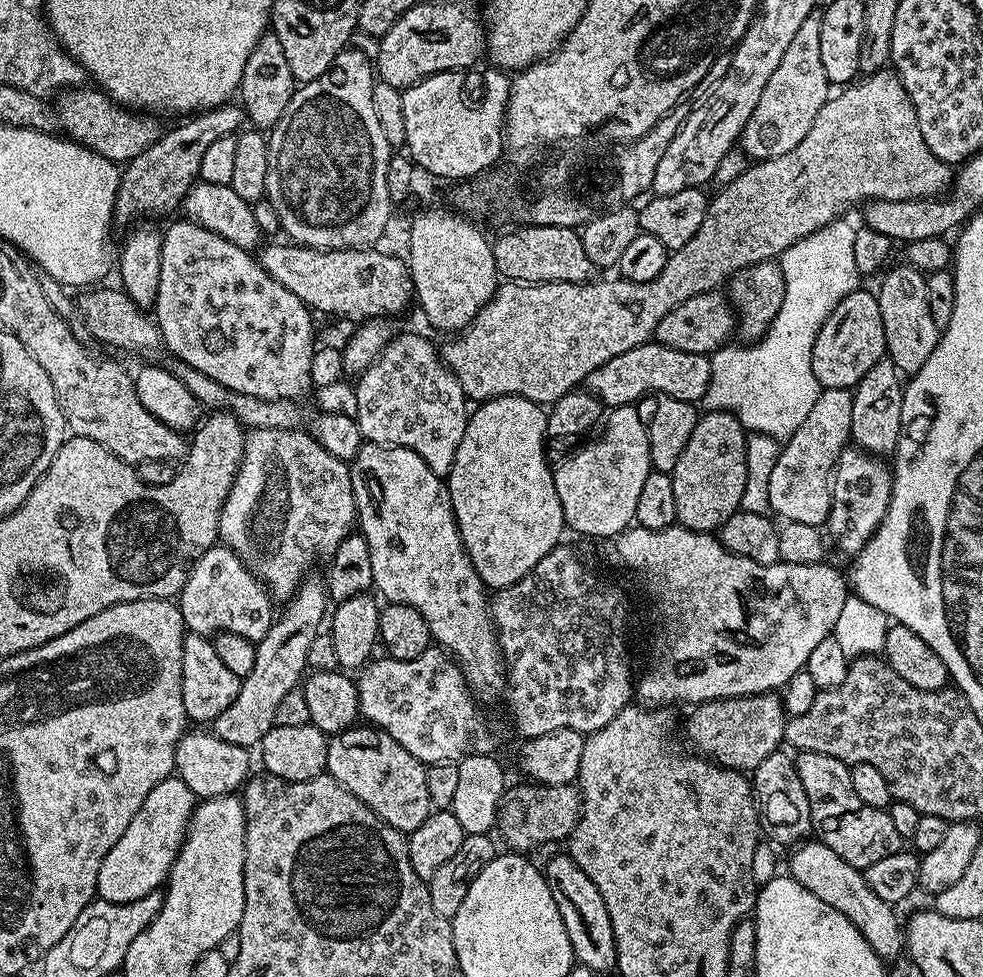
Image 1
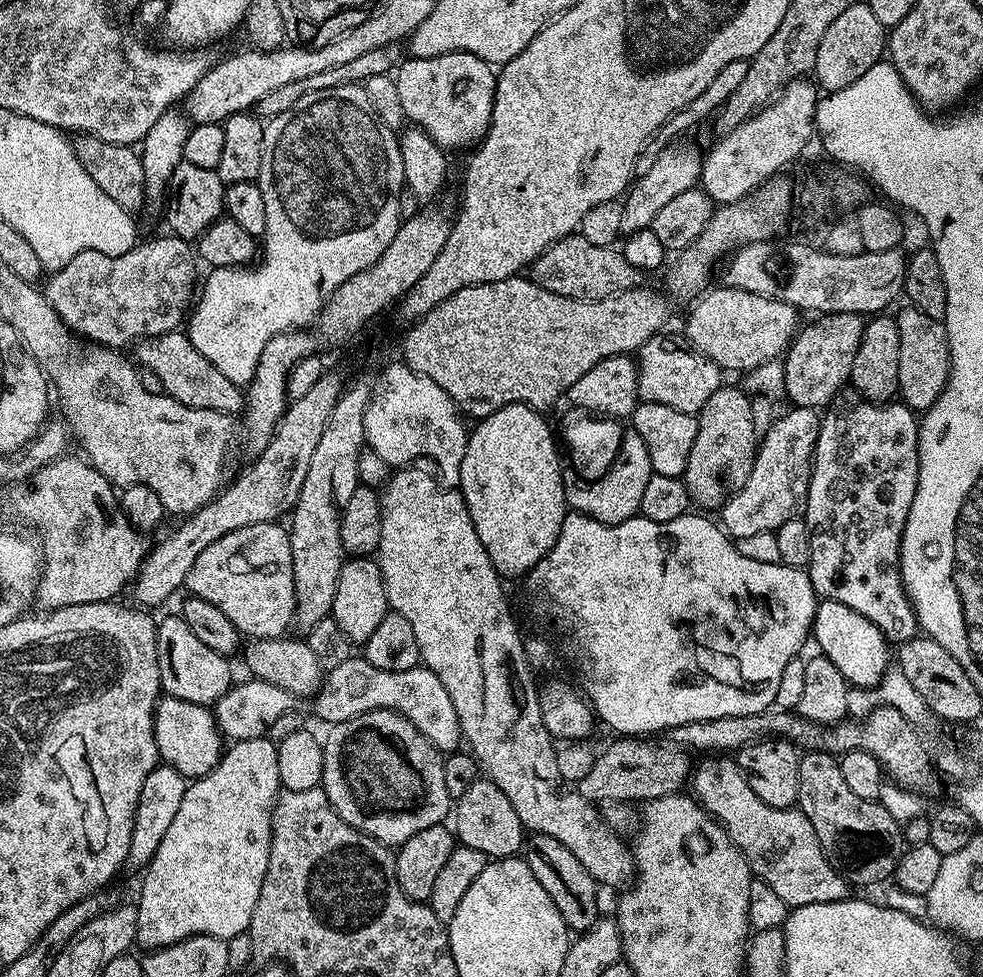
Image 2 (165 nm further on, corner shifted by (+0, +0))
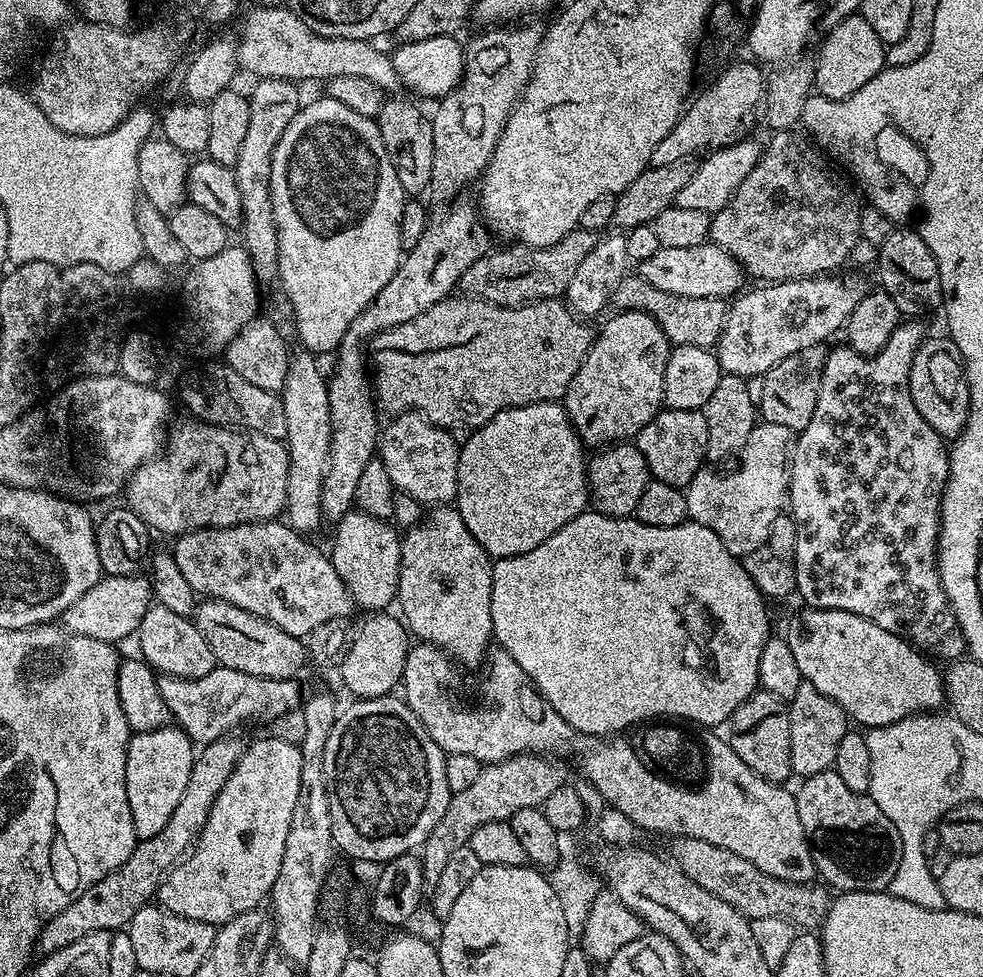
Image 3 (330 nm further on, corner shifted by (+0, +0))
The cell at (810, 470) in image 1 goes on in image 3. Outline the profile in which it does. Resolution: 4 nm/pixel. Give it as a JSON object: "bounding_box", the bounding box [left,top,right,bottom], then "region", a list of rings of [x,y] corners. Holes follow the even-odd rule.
{"bounding_box":[684,423,794,558],"region":[[[757,423],[754,430],[750,430],[750,438],[746,438],[746,446],[738,454],[740,465],[733,472],[719,476],[716,472],[701,470],[694,474],[692,481],[684,493],[689,517],[695,523],[706,526],[718,534],[722,546],[731,556],[742,558],[754,550],[765,547],[768,543],[770,526],[774,526],[774,518],[785,515],[788,508],[788,470],[792,459],[794,434],[786,426]]]}

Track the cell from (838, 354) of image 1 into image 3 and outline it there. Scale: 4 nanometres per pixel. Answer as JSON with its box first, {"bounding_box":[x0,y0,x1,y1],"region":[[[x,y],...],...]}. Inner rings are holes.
{"bounding_box":[758,344,825,434],"region":[[[815,344],[806,350],[798,350],[798,354],[790,354],[790,358],[778,362],[778,366],[763,376],[762,400],[758,405],[758,416],[763,423],[786,426],[793,434],[810,426],[810,418],[814,418],[814,406],[818,402],[825,355],[825,345]]]}

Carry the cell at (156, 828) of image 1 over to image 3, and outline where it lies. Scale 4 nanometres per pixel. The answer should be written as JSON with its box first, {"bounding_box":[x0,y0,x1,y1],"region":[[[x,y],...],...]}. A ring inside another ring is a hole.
{"bounding_box":[126,726,196,841],"region":[[[175,726],[137,732],[129,739],[126,798],[130,802],[137,841],[154,838],[154,834],[159,834],[162,826],[170,822],[170,814],[174,814],[178,802],[182,802],[182,794],[186,794],[186,782],[190,782],[190,770],[195,760],[196,752],[191,738]]]}

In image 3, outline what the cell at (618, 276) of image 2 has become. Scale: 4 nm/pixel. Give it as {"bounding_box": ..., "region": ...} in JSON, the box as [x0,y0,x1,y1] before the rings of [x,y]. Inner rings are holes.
{"bounding_box":[611,274,728,350],"region":[[[629,274],[622,282],[618,282],[618,290],[614,290],[611,303],[617,304],[615,307],[620,310],[650,314],[662,326],[664,333],[668,335],[668,343],[673,346],[681,344],[682,346],[698,346],[709,350],[715,349],[720,340],[722,326],[726,322],[728,313],[728,304],[723,300],[718,298],[682,298],[678,294],[666,294],[662,290],[658,290],[658,286],[650,286],[650,282],[646,282],[638,274]]]}

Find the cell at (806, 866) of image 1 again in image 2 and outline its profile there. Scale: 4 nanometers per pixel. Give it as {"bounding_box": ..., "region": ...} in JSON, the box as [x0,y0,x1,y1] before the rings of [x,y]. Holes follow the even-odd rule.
{"bounding_box":[690,758,850,909],"region":[[[712,758],[709,760],[712,761],[702,765],[697,772],[695,769],[690,780],[690,788],[691,784],[693,788],[691,791],[698,803],[711,816],[716,817],[721,826],[728,831],[728,837],[746,858],[755,879],[766,882],[766,886],[770,886],[770,890],[774,890],[774,894],[778,894],[778,898],[782,898],[782,902],[786,902],[789,909],[801,908],[807,904],[849,899],[850,885],[848,881],[829,862],[828,855],[818,842],[818,834],[814,834],[814,826],[810,826],[810,818],[806,818],[806,814],[802,814],[799,807],[766,806],[766,802],[762,802],[762,798],[758,798],[758,794],[754,794],[754,790],[750,790],[750,782],[746,782],[744,772],[735,759]]]}

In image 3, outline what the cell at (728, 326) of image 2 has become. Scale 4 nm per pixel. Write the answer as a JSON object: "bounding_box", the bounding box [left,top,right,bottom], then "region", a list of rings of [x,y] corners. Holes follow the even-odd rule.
{"bounding_box":[714,272,870,377],"region":[[[856,272],[845,280],[840,274],[821,274],[756,287],[760,288],[741,291],[728,304],[726,322],[714,349],[721,373],[729,376],[763,377],[790,354],[828,342],[839,328],[841,331],[847,325],[854,306],[870,291],[867,278]]]}

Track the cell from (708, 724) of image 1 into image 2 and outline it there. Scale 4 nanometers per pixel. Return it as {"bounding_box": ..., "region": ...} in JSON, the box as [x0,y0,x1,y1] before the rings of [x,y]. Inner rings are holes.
{"bounding_box":[578,738,690,806],"region":[[[616,738],[604,753],[601,751],[594,766],[590,766],[590,774],[578,782],[582,798],[597,806],[607,806],[613,802],[647,802],[679,793],[690,776],[689,753],[664,742],[651,744],[648,740],[651,739]]]}

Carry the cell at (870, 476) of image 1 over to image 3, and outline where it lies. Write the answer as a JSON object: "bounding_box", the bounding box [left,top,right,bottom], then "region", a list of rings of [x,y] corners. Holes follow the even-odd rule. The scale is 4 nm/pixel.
{"bounding_box":[788,319,965,662],"region":[[[905,319],[890,334],[890,342],[882,346],[882,350],[874,356],[859,356],[855,350],[841,346],[827,353],[822,366],[822,378],[818,386],[818,402],[814,406],[814,418],[810,418],[810,426],[798,433],[794,440],[792,459],[788,470],[788,508],[792,521],[798,530],[798,546],[796,547],[796,592],[810,608],[826,610],[846,610],[850,614],[858,614],[878,626],[882,630],[890,630],[898,638],[907,640],[913,648],[935,658],[937,661],[951,662],[965,655],[964,635],[958,626],[955,614],[948,604],[944,587],[940,581],[940,566],[936,562],[936,554],[940,542],[940,500],[944,497],[944,487],[948,481],[949,445],[945,437],[940,436],[918,414],[918,406],[914,406],[914,398],[910,398],[910,366],[914,362],[914,354],[918,346],[926,339],[926,331],[919,319]]]}

